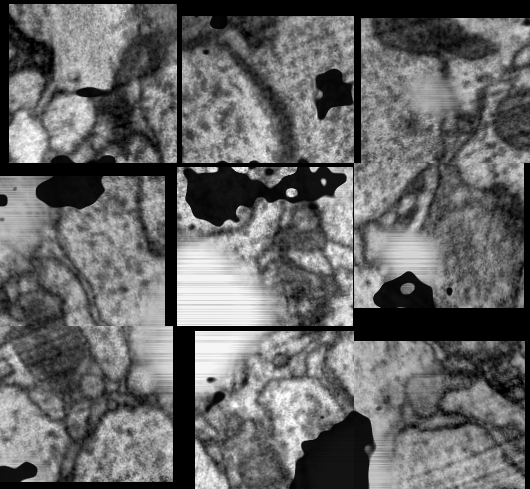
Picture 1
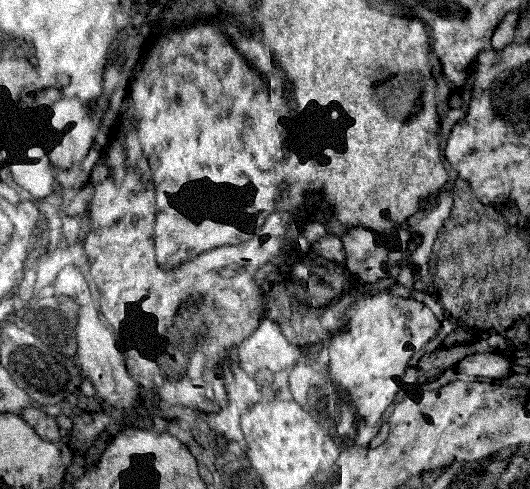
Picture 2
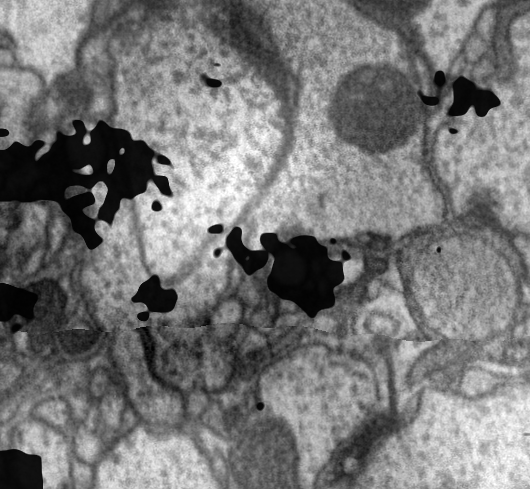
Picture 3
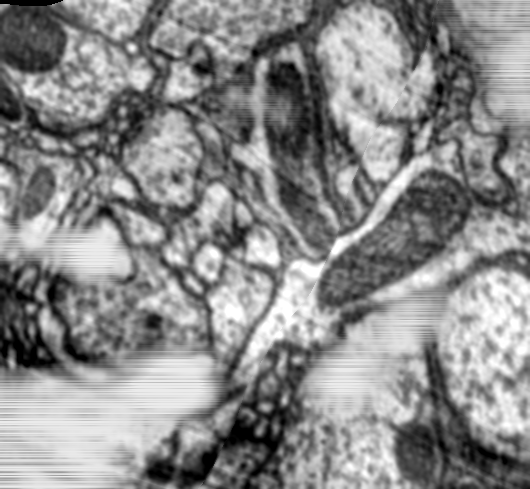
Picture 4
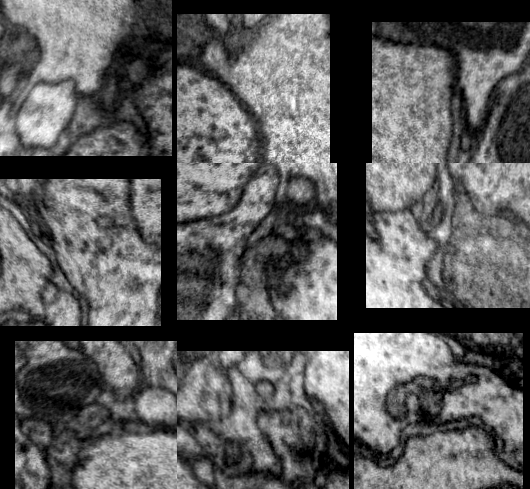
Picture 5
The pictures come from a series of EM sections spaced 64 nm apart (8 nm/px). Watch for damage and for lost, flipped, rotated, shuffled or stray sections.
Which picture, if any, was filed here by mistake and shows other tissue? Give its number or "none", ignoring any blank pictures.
4

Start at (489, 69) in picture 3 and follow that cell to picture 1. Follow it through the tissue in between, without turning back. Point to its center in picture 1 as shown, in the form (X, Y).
(526, 57)

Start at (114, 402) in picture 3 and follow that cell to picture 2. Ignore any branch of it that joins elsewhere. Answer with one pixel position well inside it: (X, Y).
(87, 426)

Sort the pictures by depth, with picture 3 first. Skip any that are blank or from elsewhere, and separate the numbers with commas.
3, 2, 1, 5

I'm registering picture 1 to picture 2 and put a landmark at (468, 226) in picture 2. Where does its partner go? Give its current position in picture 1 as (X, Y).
(454, 208)

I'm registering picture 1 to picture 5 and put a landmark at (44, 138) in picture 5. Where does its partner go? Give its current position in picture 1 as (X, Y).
(71, 145)

